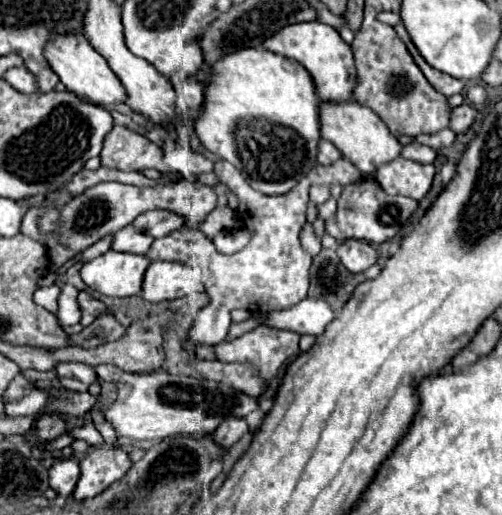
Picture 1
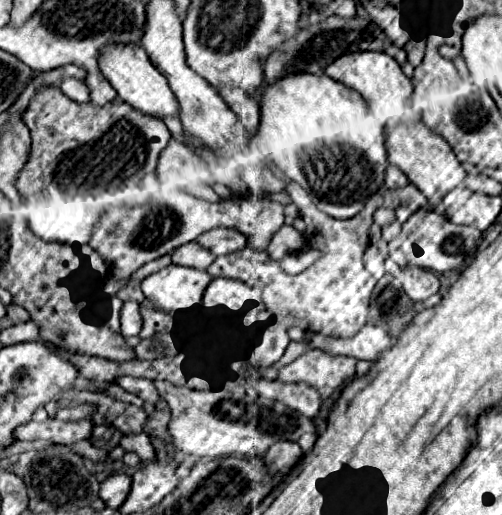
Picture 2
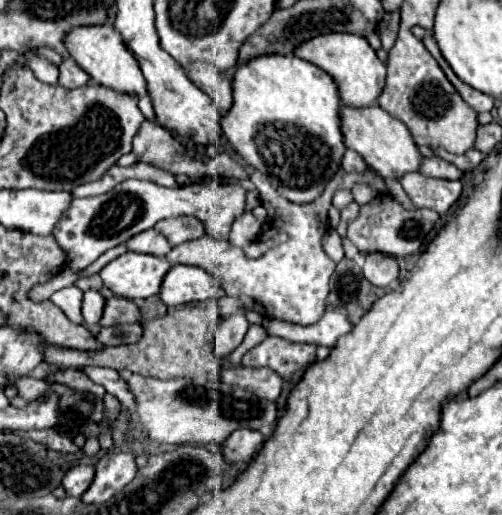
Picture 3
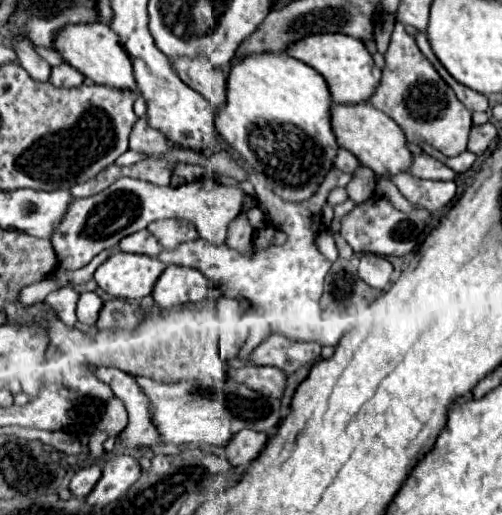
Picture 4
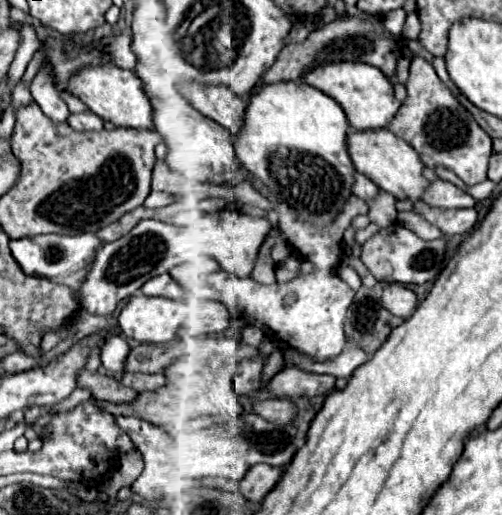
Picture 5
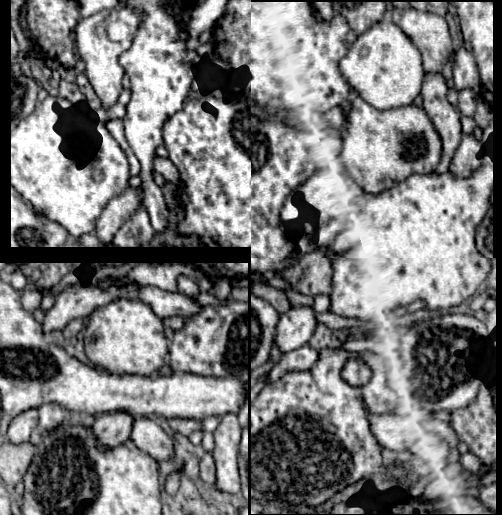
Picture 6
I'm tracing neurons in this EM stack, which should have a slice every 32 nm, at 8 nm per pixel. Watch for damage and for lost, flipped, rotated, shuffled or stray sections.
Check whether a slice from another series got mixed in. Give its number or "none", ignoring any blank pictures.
6

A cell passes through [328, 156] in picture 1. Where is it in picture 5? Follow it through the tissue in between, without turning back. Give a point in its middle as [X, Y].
[365, 189]

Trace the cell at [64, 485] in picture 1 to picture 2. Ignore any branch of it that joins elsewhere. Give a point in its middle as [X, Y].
[115, 489]

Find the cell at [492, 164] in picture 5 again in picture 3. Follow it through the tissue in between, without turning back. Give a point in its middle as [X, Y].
[488, 135]

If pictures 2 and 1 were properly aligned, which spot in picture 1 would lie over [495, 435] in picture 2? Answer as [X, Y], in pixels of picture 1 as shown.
[441, 402]

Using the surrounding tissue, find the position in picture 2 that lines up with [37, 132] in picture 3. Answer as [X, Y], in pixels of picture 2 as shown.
[63, 148]

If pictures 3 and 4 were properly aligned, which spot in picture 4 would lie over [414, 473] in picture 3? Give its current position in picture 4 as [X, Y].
[419, 472]

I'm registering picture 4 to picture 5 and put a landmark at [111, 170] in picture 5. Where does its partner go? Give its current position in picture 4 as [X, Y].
[89, 126]

